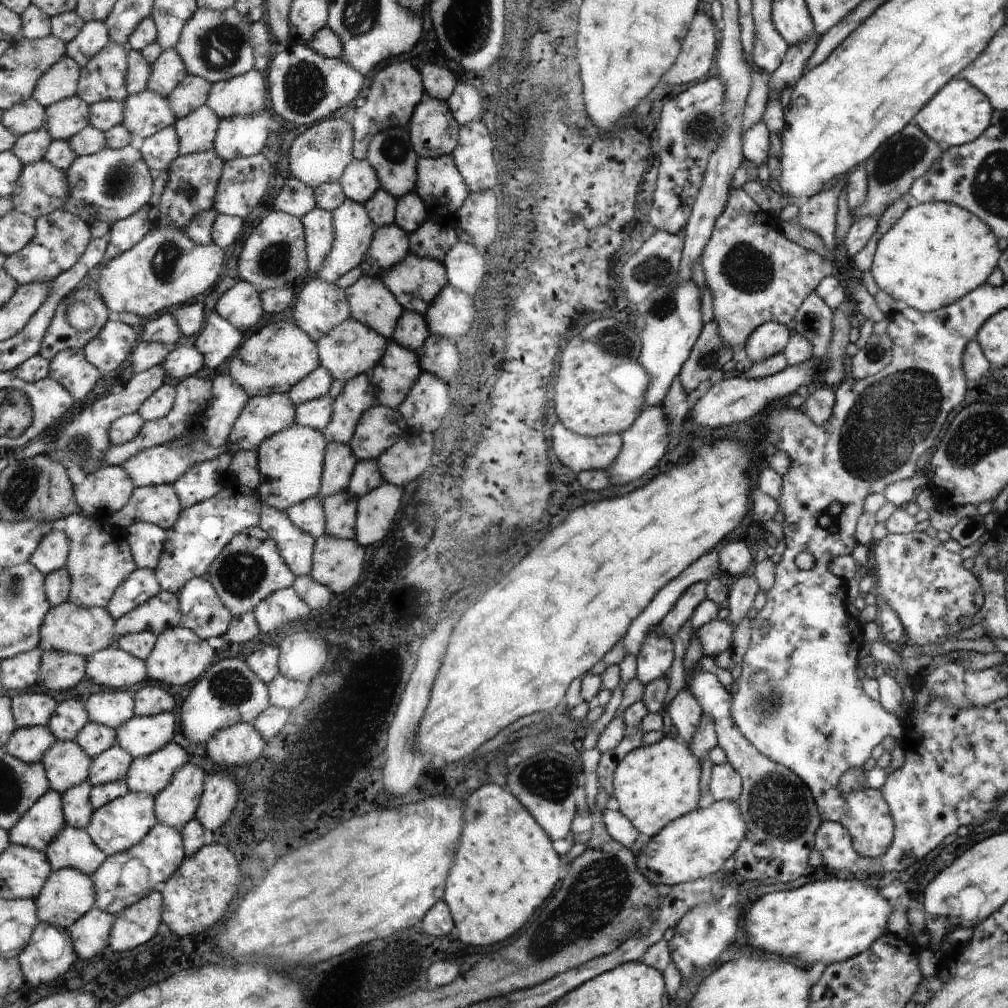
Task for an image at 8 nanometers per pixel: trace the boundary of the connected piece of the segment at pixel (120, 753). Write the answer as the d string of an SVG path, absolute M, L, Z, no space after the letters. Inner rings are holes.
M120 745L103 752L94 761L90 779L94 785L103 785L116 781L126 781L135 756L132 756Z

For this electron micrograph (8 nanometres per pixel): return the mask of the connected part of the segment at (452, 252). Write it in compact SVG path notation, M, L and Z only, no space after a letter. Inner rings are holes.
M458 240L448 251L443 264L447 271L447 280L452 288L474 296L482 278L486 274L484 258L478 254L474 245Z

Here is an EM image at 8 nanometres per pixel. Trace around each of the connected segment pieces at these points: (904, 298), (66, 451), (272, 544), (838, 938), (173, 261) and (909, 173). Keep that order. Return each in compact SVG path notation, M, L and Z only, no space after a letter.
M932 201L909 206L877 242L871 266L879 290L920 312L947 307L978 288L1003 252L991 227L957 205Z
M163 364L136 374L121 393L108 395L85 408L52 439L55 440L56 446L46 454L66 468L80 466L86 473L97 471L105 464L105 459L114 446L111 437L111 428L114 423L123 416L138 413L144 403L168 381L170 381L169 376Z
M259 526L247 528L232 538L232 542L211 566L209 577L224 604L236 616L253 611L264 598L280 589L292 587L297 579L280 556L276 541Z
M858 877L852 880L832 879L806 883L796 889L772 892L761 896L746 909L744 918L744 934L746 942L752 948L774 952L784 958L797 958L803 966L823 962L828 965L842 963L870 950L882 932L886 930L886 922L892 914L890 904L866 884L858 882Z
M155 227L140 244L94 270L84 286L88 284L101 294L113 317L118 312L133 312L147 319L212 290L224 270L224 249L198 244L184 229Z
M910 122L900 132L891 136L864 162L867 172L867 199L854 213L856 220L862 215L881 215L894 201L909 196L912 183L924 176L944 152L920 127Z

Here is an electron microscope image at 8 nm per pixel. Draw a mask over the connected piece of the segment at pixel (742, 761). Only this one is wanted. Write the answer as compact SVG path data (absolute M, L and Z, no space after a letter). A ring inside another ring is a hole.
M693 671L688 680L688 690L700 703L704 715L709 716L715 724L715 731L718 733L718 746L727 754L727 762L735 768L743 781L742 794L736 801L740 814L747 826L747 834L736 851L734 858L734 872L738 872L740 880L756 882L794 882L796 878L804 874L808 864L808 855L814 849L814 834L816 829L823 822L819 813L818 802L808 785L795 772L788 767L770 760L759 751L743 735L739 725L731 715L731 694L718 681L714 671L698 672Z

